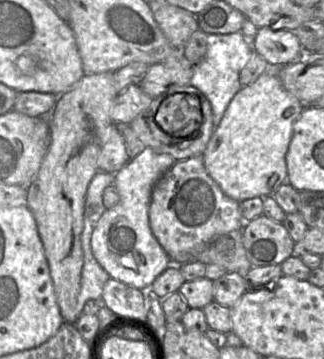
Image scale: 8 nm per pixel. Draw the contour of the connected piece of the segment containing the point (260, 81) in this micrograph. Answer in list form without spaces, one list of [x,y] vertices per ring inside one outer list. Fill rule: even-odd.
[[[269,65],[254,82],[241,87],[201,155],[209,176],[224,194],[239,203],[258,196],[272,196],[282,183],[287,182],[285,155],[293,123],[306,106],[283,87],[278,77],[281,67]]]

